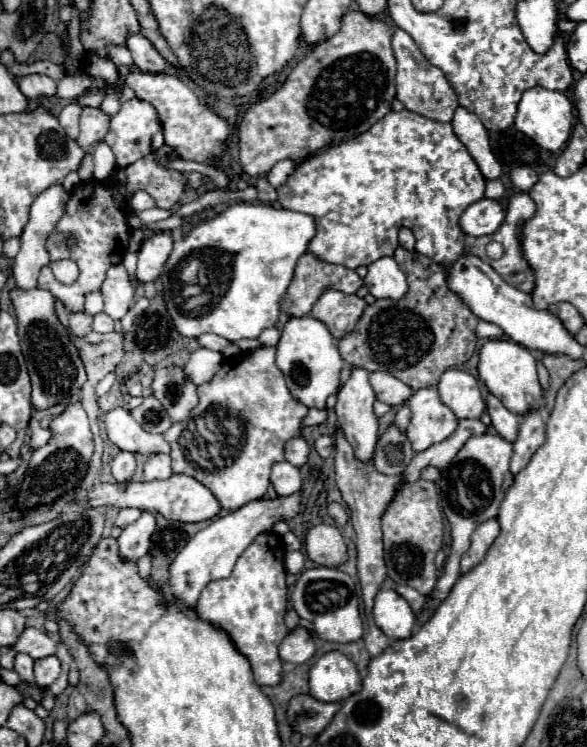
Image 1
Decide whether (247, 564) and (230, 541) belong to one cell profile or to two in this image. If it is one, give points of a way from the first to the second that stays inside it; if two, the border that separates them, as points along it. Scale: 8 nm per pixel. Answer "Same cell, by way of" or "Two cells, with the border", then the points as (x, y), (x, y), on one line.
Two cells, with the border (196, 607), (203, 588), (209, 582), (228, 578), (239, 556), (248, 548), (248, 545), (251, 545), (257, 536), (273, 531)

